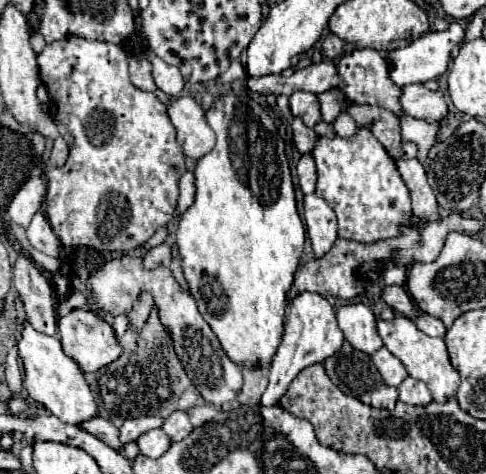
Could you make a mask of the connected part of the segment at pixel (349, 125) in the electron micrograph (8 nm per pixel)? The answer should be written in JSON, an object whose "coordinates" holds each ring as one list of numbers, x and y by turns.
{"coordinates":[[346,112,338,114,336,120,332,122,332,126,334,126,334,130,336,130,338,136,352,136,352,134,358,130,358,124,356,124,356,122,352,120,352,116,346,114]]}

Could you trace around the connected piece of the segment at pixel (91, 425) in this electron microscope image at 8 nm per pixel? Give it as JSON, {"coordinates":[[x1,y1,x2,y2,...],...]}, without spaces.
{"coordinates":[[94,416,94,418,86,420,86,422,82,422,80,428,86,430,86,432,90,432,90,434,94,434,96,438,100,438,102,442,106,442,108,446,112,446,112,448,116,448,116,450,122,448,120,440,118,440,118,428,116,428,112,422,104,420,104,418]]}

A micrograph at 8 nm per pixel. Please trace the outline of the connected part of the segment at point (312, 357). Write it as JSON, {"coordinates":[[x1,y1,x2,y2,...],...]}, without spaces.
{"coordinates":[[300,292,292,302,288,304,288,316,286,316,286,328,282,344,276,352,276,358,272,360,272,366,268,370,268,388,262,394,260,404,262,406,276,406,280,398,284,396,290,382,296,378,296,374,316,362,324,362,324,358,332,356,336,350,340,350,344,342,344,334,340,332,336,324,336,314,330,302,316,292]]}

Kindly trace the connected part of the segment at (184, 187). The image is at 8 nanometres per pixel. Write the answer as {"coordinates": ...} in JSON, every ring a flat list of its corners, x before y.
{"coordinates":[[186,172,180,178,180,198,178,198,178,212,186,212,196,196,196,186,194,186,194,174]]}

